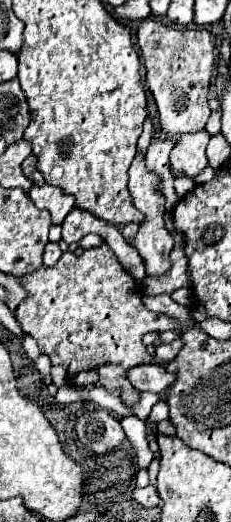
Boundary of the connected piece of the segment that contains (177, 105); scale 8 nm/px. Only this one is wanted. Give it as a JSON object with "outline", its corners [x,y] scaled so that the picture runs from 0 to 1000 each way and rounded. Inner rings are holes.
{"outline":[[[636,33],[593,56],[593,82],[610,94],[619,125],[636,132],[636,167],[654,170],[680,209],[697,247],[749,262],[792,255],[853,255],[887,247],[913,220],[896,201],[896,178],[922,144],[922,75],[896,56],[775,56],[706,48],[688,36]]]}

